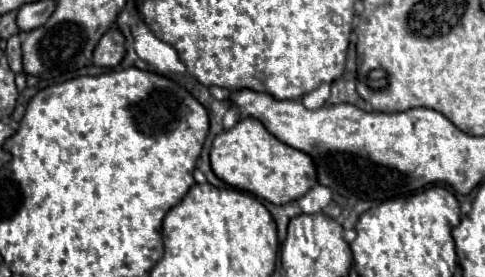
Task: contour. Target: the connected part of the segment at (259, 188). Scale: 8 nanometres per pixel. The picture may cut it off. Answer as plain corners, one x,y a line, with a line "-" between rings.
244,117
236,123
236,127
216,135
210,149
210,161
212,171
224,183
240,191
248,191
256,197
262,197
274,205
286,205
294,199
300,199
318,183
316,165
312,157
278,141
254,117

